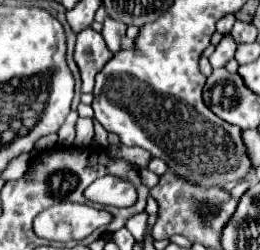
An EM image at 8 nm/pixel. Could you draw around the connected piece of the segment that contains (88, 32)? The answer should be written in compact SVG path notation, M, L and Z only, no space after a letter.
M85 28L75 42L75 52L73 52L73 60L79 66L81 72L81 92L91 92L93 84L95 84L95 74L107 64L107 60L113 54L109 52L109 48L105 46L105 40L99 32L95 32L93 28Z

